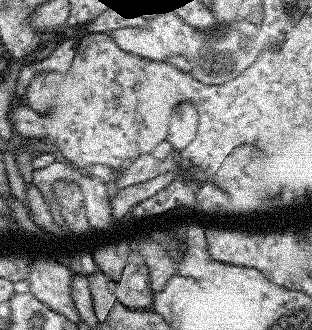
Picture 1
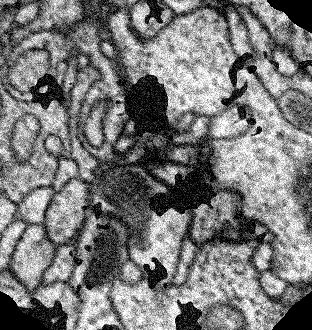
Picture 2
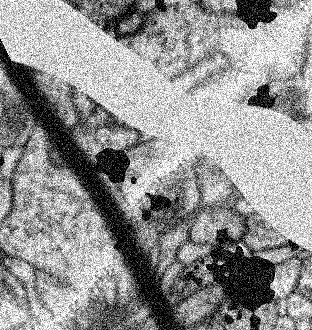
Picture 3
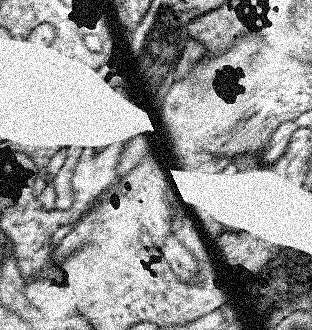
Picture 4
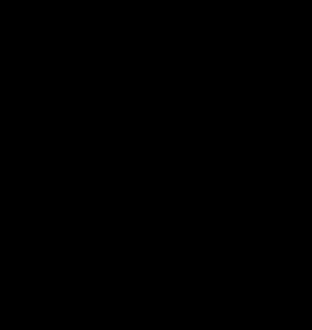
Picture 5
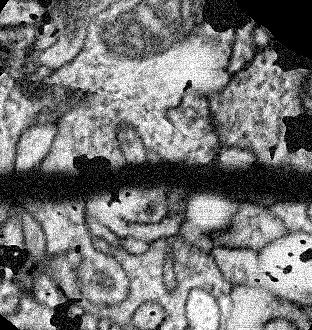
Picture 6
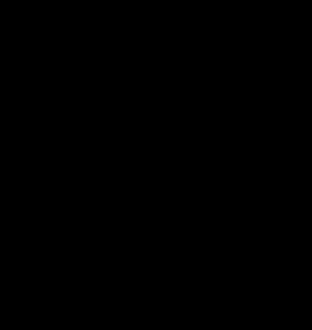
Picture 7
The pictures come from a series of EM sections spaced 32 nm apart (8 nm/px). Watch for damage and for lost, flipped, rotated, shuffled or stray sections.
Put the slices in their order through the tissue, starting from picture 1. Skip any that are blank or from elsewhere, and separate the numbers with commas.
1, 3, 2, 4, 6

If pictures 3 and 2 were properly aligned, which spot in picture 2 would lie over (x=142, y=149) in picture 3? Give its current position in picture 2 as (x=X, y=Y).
(x=180, y=228)

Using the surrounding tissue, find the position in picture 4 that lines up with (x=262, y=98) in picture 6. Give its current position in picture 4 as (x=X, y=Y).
(x=285, y=89)

